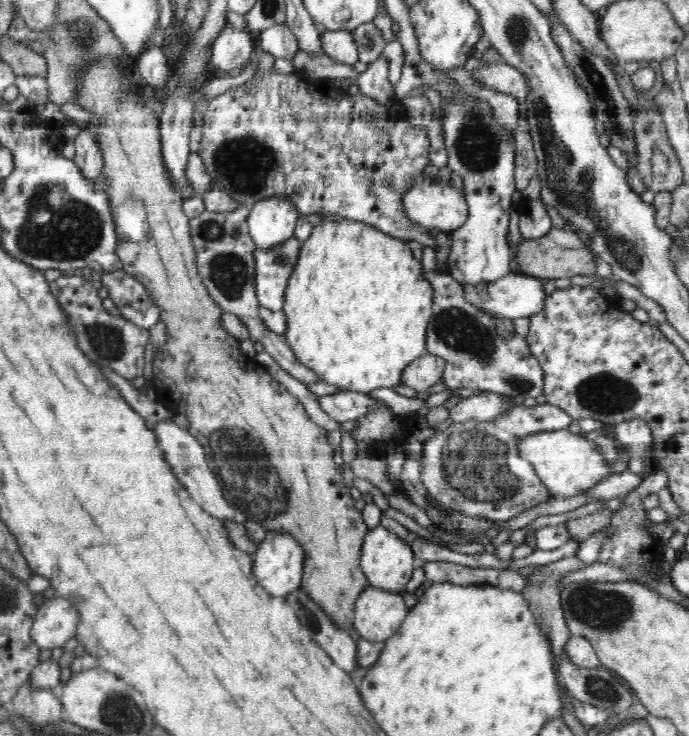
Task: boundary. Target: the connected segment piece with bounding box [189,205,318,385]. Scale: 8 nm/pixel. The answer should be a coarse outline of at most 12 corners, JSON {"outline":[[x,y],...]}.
{"outline":[[250,208],[190,219],[198,274],[253,344],[306,385],[318,375],[260,318]]}

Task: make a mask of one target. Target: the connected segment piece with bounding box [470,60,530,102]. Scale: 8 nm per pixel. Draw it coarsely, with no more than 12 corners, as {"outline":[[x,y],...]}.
{"outline":[[504,60],[472,70],[486,89],[529,96],[528,79]]}

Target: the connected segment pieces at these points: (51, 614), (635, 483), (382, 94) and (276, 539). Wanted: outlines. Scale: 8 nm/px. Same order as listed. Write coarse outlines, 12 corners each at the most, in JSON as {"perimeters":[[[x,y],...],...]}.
{"perimeters":[[[65,598],[37,608],[31,635],[38,648],[74,638],[79,612]],[[612,474],[582,494],[609,500],[638,489],[644,476]],[[378,57],[358,74],[363,96],[388,107],[395,90],[388,79],[389,60]],[[268,531],[253,559],[271,595],[300,588],[304,549],[292,535]]]}

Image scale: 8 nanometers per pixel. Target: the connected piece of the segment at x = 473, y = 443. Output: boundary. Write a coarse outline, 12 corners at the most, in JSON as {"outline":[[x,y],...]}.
{"outline":[[546,402],[435,427],[422,485],[506,521],[552,499],[520,438],[568,429]]}

